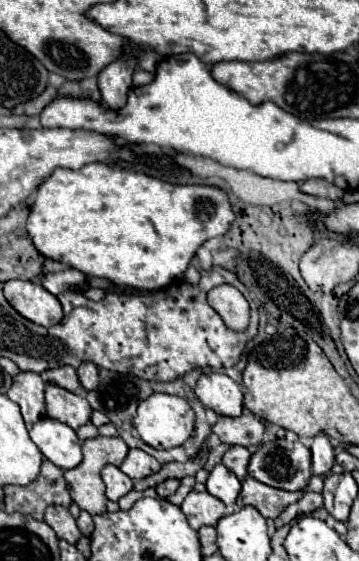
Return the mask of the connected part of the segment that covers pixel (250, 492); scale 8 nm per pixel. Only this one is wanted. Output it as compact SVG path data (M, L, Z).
M247 476L243 482L243 488L241 488L241 502L245 506L257 508L261 512L261 516L265 516L265 518L277 518L289 504L303 498L303 494L305 494L305 490L297 490L297 492L277 490L277 488L271 488L267 484Z

